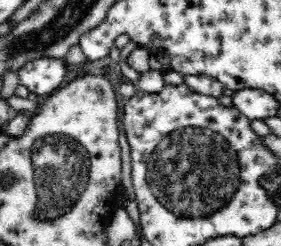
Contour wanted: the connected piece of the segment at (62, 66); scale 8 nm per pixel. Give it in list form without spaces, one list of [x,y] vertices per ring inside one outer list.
[[[40,57],[28,61],[17,71],[21,83],[37,96],[50,95],[62,87],[69,66],[60,57]]]

